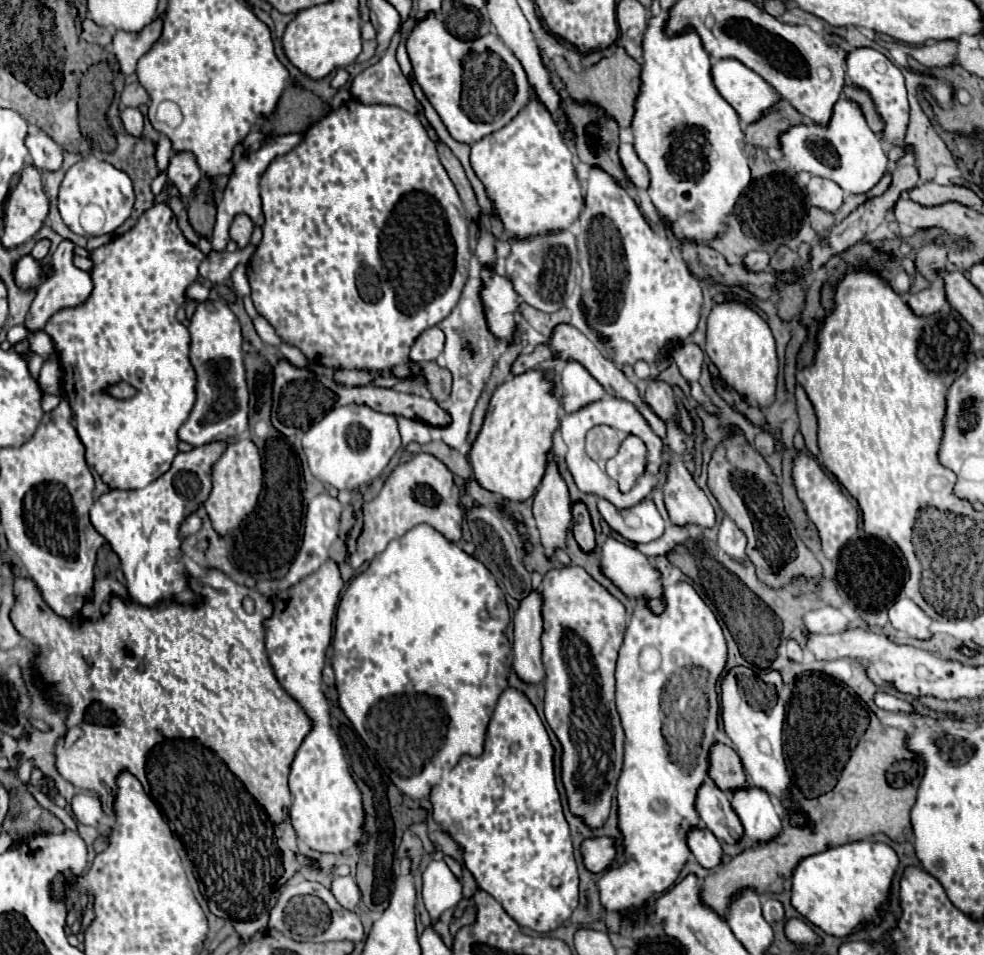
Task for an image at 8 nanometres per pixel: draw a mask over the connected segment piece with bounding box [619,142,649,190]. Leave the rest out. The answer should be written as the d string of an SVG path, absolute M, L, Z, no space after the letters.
M621 144L619 146L619 158L621 158L621 164L625 168L625 174L627 178L641 190L647 190L649 188L649 170L647 166L637 158L635 150L633 150L633 144Z

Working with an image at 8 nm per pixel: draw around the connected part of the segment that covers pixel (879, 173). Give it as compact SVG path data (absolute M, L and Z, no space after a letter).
M841 98L833 108L833 122L827 126L801 124L789 128L781 136L781 154L789 162L791 170L807 170L813 176L829 178L843 188L843 192L865 194L869 192L887 172L887 154L881 148L879 136L871 132L861 110L857 110L855 102Z

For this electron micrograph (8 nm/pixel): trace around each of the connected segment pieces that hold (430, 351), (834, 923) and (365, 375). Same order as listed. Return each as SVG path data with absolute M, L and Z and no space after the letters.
M433 326L429 330L425 330L417 340L415 344L411 346L409 350L409 360L413 364L421 364L421 362L431 362L437 358L437 354L441 354L441 346L445 342L445 336L443 332Z
M857 840L841 846L827 848L825 852L813 854L803 858L795 870L793 870L793 892L791 892L791 904L793 908L811 924L819 926L825 934L831 936L849 936L855 932L863 920L877 920L877 908L885 902L889 888L891 888L891 878L897 868L897 854L893 852L891 846L883 842L871 842L871 840Z
M337 370L335 380L345 384L345 386L365 386L371 382L371 374L363 370Z

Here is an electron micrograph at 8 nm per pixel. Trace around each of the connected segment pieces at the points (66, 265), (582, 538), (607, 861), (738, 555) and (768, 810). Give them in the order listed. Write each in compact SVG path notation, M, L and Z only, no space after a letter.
M63 240L59 244L59 248L55 250L55 254L51 256L51 268L45 272L45 278L37 290L37 296L31 304L29 310L29 318L25 322L25 326L29 330L41 330L45 326L45 322L61 308L69 308L69 306L79 306L93 290L91 278L87 272L79 270L73 266L73 244L69 240Z
M579 502L573 506L573 536L583 552L593 552L595 550L595 532L591 526L591 518L587 508Z
M609 836L585 838L581 844L581 854L583 854L585 868L593 874L601 874L613 868L617 862L615 838L609 838Z
M725 516L721 526L719 526L719 538L717 538L717 544L719 548L729 554L733 560L745 564L749 558L745 554L745 548L747 548L747 536L743 534L743 530L737 528L737 524Z
M747 786L733 790L731 806L741 820L745 836L753 842L767 842L781 832L781 820L769 794L761 788Z

